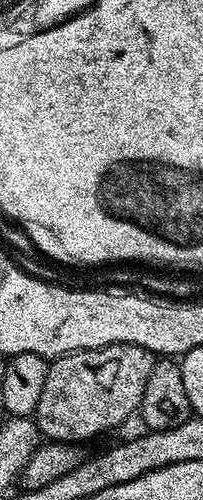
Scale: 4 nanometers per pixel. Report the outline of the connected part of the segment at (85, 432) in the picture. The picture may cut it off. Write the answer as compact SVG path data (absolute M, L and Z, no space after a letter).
M111 344L105 348L83 348L81 352L68 352L65 356L55 357L48 365L46 382L42 386L42 398L38 398L38 406L34 413L36 427L40 429L41 437L47 438L49 441L87 442L86 440L90 440L94 436L100 436L103 432L108 432L111 428L118 427L131 412L133 415L139 409L153 363L153 353L147 352L142 346L137 344Z

